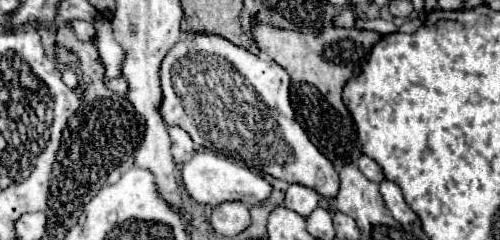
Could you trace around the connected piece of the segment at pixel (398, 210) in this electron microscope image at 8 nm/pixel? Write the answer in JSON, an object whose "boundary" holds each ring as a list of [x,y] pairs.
{"boundary":[[[383,180],[383,182],[381,182],[381,194],[383,194],[385,206],[389,208],[389,212],[393,214],[393,218],[395,218],[397,222],[401,222],[401,224],[411,224],[411,222],[417,220],[417,214],[407,206],[401,188],[399,188],[395,182]]]}

